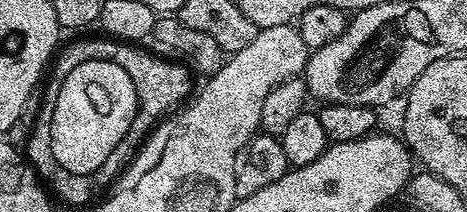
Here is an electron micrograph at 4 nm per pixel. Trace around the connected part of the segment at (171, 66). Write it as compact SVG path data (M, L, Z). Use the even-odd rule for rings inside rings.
M87 35L76 36L79 37L76 41L69 42L67 46L64 44L50 62L49 76L42 86L41 96L39 97L39 114L35 117L35 126L27 135L25 156L40 178L46 179L49 171L63 170L60 165L54 164L51 160L51 107L57 99L55 83L61 84L65 79L63 69L67 69L67 65L72 68L77 67L75 61L81 63L86 61L117 63L117 67L123 68L129 75L129 79L133 79L133 87L137 91L137 99L139 100L139 109L135 113L135 118L125 135L125 139L121 139L121 143L117 147L113 147L113 155L109 155L109 159L105 159L105 183L114 186L123 170L131 164L137 150L142 146L151 130L155 128L157 122L168 116L172 111L178 110L192 96L191 80L193 80L193 74L191 70L177 64L176 61L169 61L165 57L157 57L138 44L116 41L106 35L98 35L99 37L83 36Z

